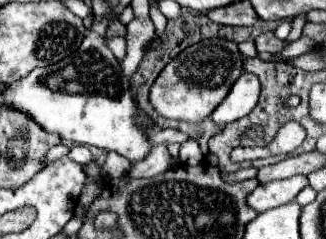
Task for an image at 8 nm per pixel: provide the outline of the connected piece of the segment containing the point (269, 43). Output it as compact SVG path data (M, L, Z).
M267 31L267 33L261 33L261 35L255 39L255 45L257 45L257 53L263 53L263 51L279 53L279 51L283 51L289 43L277 39L273 31Z

